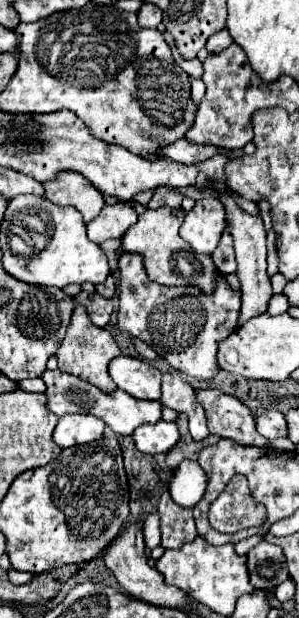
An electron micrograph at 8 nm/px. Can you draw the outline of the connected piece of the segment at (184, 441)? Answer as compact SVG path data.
M179 414L175 422L177 422L177 426L179 426L181 440L167 452L167 464L169 464L169 468L177 468L177 464L179 464L181 460L197 460L201 448L203 448L205 444L209 444L209 438L203 440L203 442L195 442L195 440L189 436L187 416L185 416L185 414Z

